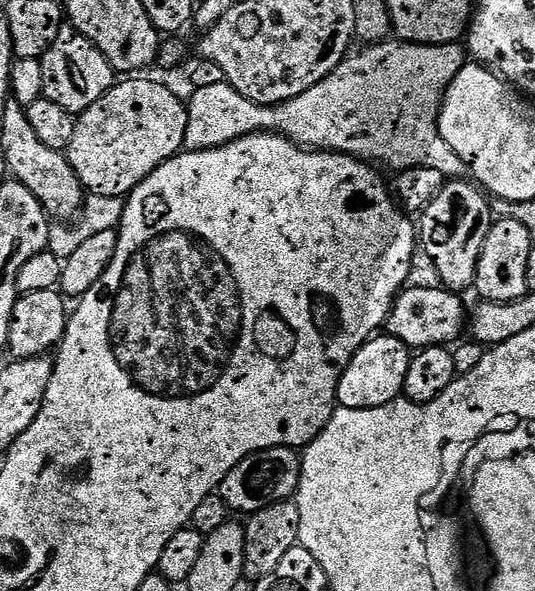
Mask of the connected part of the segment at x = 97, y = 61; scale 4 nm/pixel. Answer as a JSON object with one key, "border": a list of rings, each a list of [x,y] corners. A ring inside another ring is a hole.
{"border":[[[74,30],[60,31],[41,56],[43,96],[72,114],[82,114],[113,87],[113,69],[93,41]]]}

